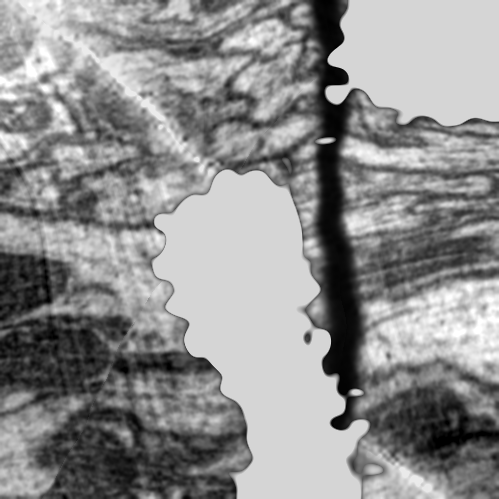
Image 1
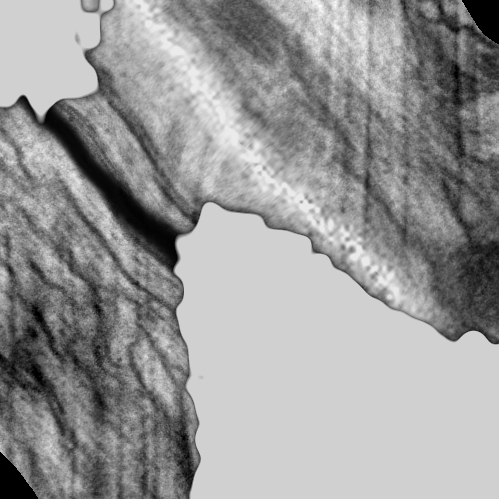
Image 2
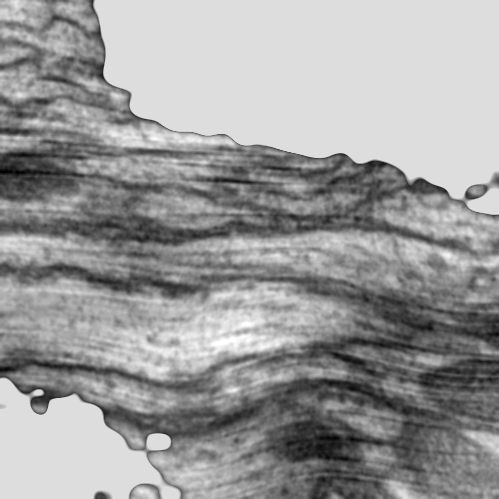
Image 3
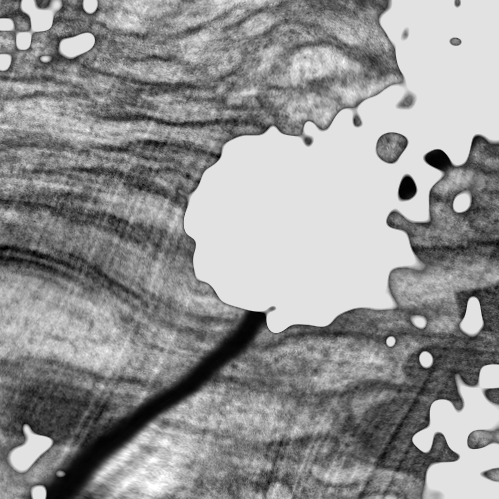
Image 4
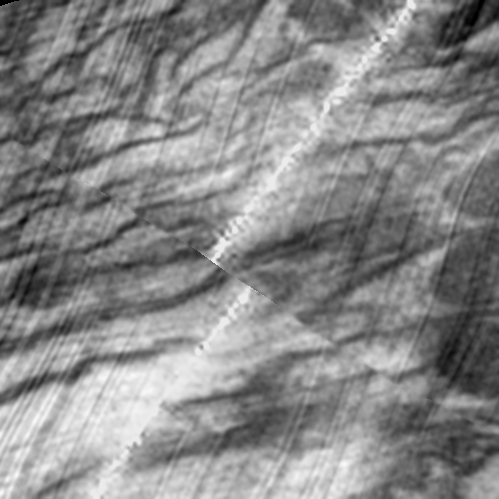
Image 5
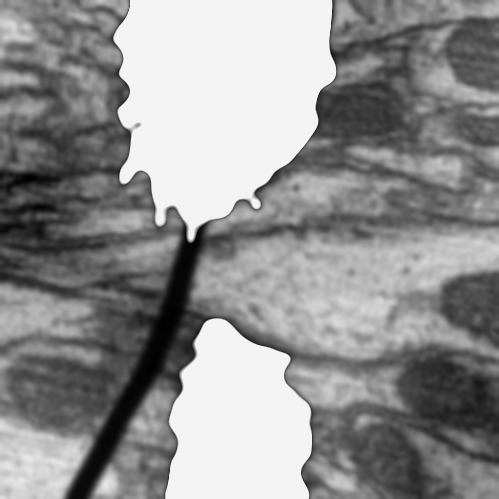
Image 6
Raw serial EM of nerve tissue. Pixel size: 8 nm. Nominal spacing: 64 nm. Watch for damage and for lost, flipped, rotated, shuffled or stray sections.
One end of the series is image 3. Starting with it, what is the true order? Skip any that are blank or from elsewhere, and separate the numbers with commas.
3, 5, 2, 4, 1, 6

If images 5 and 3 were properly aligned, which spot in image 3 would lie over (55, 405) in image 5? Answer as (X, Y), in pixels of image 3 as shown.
(13, 299)

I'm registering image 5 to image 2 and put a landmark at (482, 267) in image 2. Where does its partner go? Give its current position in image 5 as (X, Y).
(443, 356)

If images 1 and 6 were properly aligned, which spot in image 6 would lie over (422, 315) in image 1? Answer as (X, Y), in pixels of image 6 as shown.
(43, 304)

